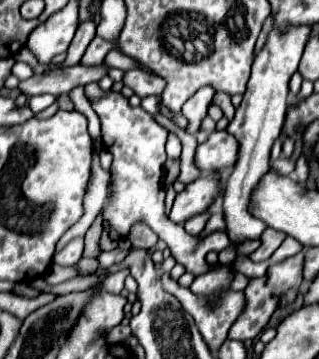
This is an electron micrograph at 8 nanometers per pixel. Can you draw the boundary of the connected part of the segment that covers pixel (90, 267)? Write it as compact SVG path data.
M83 257L79 260L76 266L79 269L81 276L87 276L96 271L96 269L99 267L99 263L97 259Z

